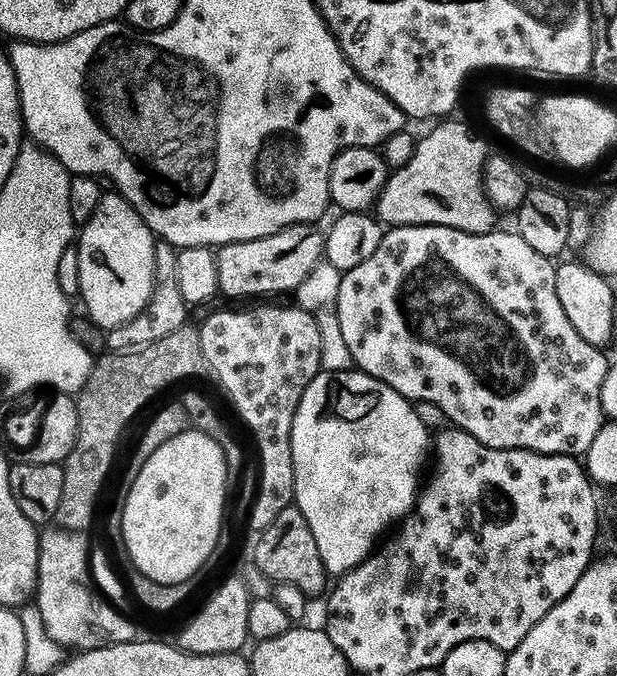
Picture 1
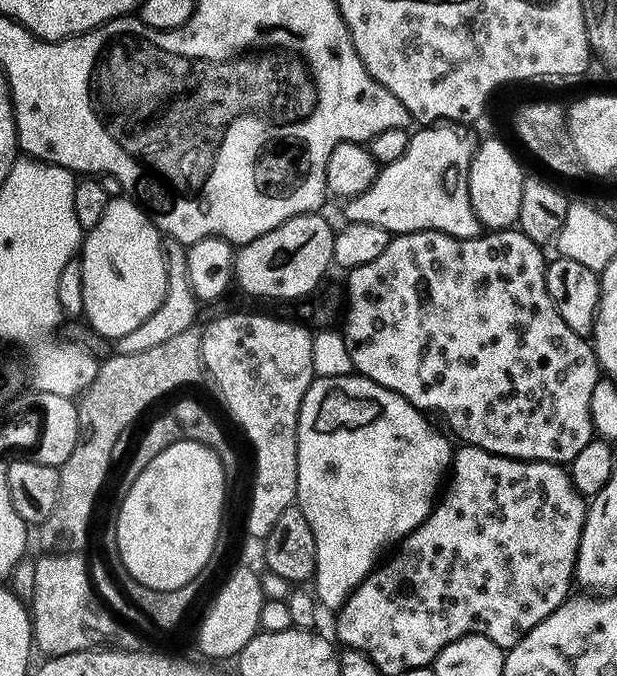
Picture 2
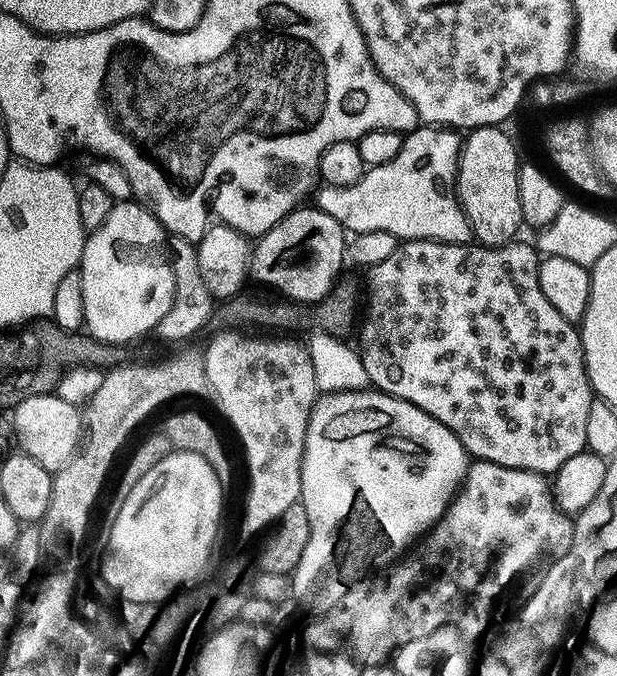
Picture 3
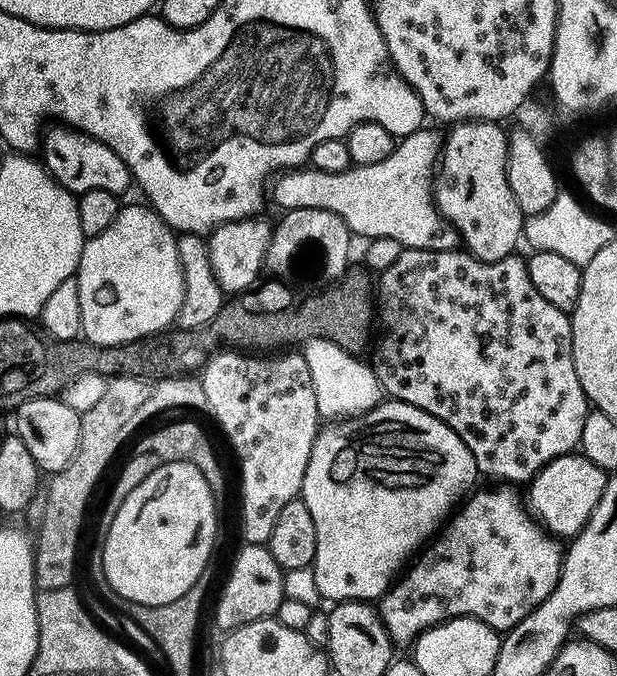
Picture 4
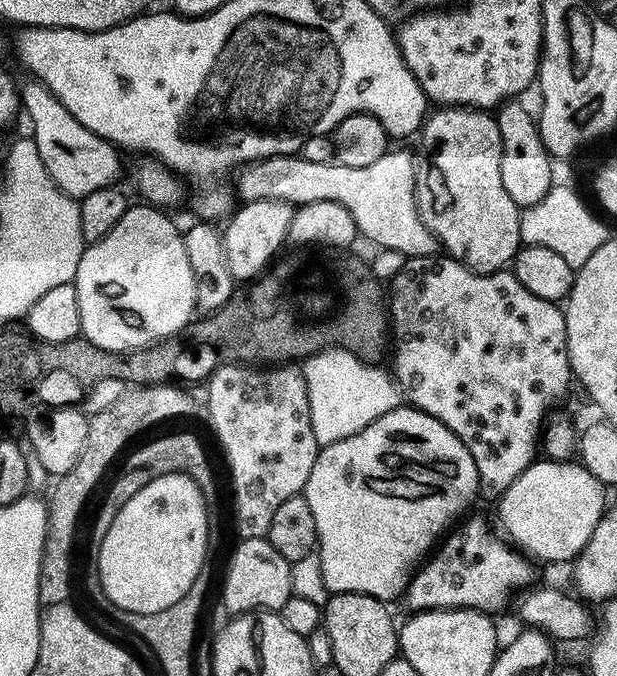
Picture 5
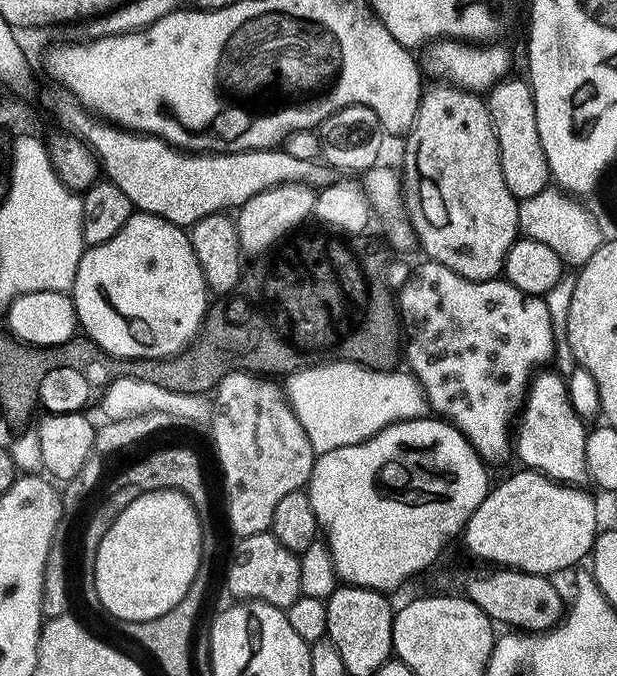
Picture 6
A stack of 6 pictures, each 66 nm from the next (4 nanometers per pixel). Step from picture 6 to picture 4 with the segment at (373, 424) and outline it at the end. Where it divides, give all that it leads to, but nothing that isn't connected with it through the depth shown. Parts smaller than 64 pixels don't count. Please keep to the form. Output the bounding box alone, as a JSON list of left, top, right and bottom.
[302,338,382,418]

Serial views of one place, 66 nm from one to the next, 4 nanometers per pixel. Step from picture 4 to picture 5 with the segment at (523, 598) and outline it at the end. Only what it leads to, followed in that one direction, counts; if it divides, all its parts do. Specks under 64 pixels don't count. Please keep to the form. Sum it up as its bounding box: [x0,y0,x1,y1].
[402,516,537,614]

